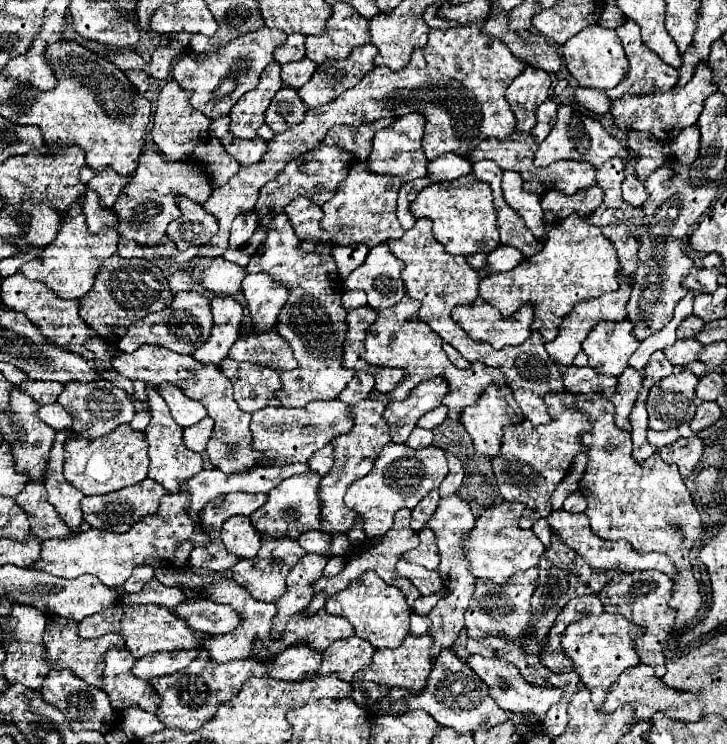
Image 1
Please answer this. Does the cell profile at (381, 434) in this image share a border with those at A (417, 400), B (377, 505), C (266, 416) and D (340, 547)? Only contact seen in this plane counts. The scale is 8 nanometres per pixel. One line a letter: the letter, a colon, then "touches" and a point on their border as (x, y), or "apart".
A: touches (387, 423)
B: touches (361, 478)
C: touches (349, 429)
D: touches (338, 532)

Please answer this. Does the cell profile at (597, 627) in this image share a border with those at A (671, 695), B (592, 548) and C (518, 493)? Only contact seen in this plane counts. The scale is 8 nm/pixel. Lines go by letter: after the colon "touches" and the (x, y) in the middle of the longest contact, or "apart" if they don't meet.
A: touches (615, 681)
B: apart
C: apart

